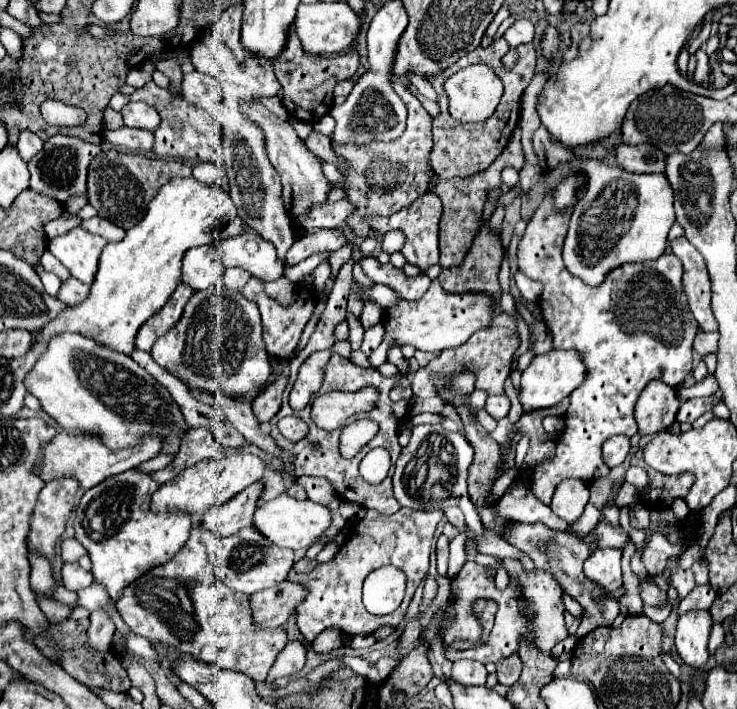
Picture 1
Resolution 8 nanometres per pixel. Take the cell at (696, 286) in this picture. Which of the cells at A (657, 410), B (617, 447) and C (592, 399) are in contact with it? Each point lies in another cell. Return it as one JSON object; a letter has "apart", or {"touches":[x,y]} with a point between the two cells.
{"A":"apart","B":"apart","C":{"touches":[685,292]}}

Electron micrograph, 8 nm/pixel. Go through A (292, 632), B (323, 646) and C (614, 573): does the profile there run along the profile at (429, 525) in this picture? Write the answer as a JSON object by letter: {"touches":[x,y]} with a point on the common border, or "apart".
{"A":{"touches":[299,629]},"B":{"touches":[324,629]},"C":"apart"}

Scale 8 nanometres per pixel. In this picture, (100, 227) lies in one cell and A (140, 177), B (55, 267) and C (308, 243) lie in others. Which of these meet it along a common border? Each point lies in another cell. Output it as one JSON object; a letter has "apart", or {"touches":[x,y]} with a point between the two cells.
{"A":{"touches":[111,222]},"B":"apart","C":"apart"}

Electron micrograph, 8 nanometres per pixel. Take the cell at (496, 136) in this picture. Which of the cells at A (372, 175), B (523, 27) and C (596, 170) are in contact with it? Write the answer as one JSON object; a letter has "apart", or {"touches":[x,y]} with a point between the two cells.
{"A":{"touches":[431,148]},"B":{"touches":[506,41]},"C":"apart"}

